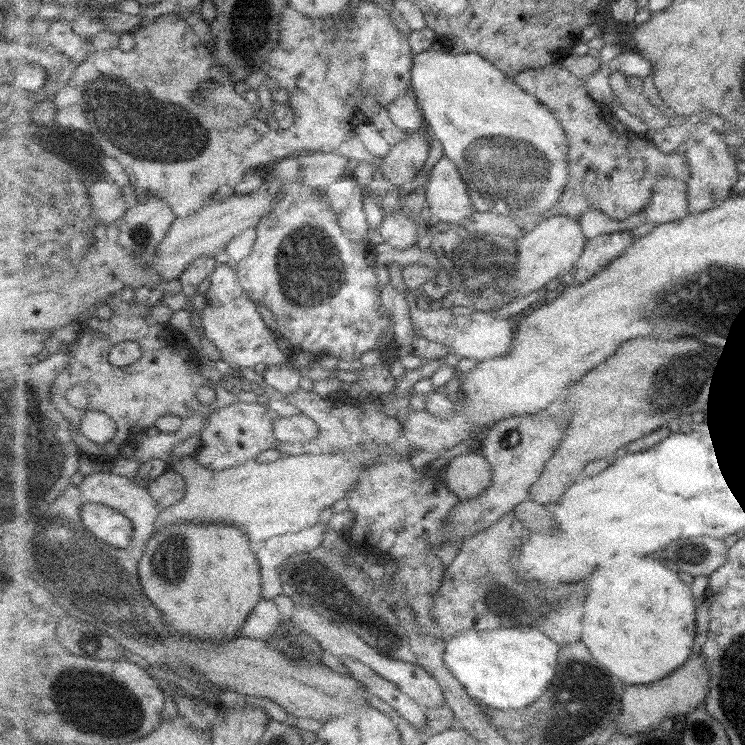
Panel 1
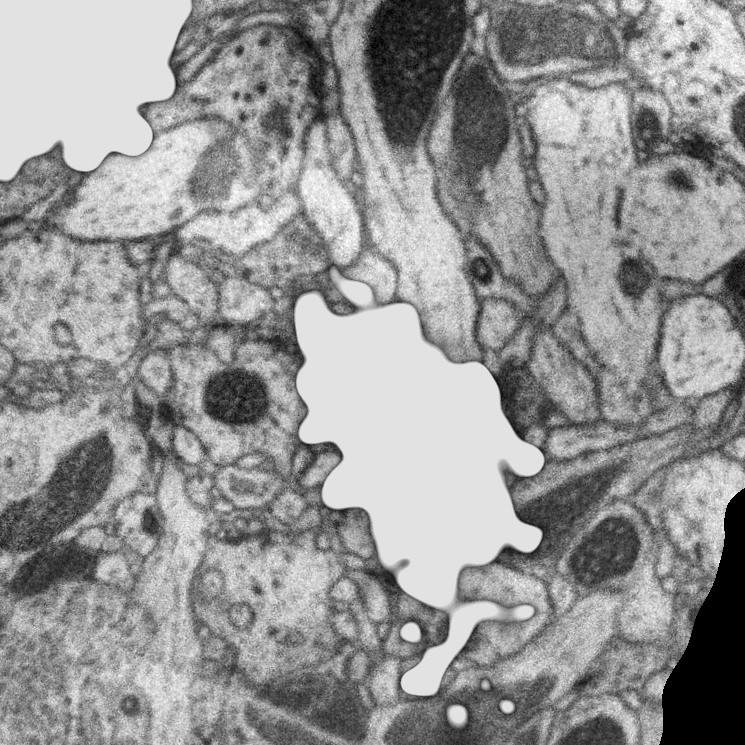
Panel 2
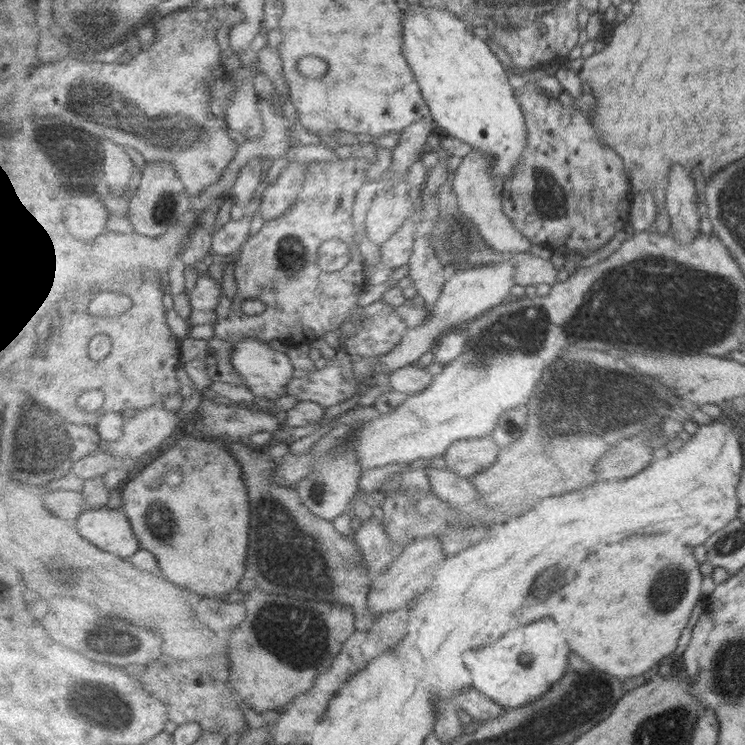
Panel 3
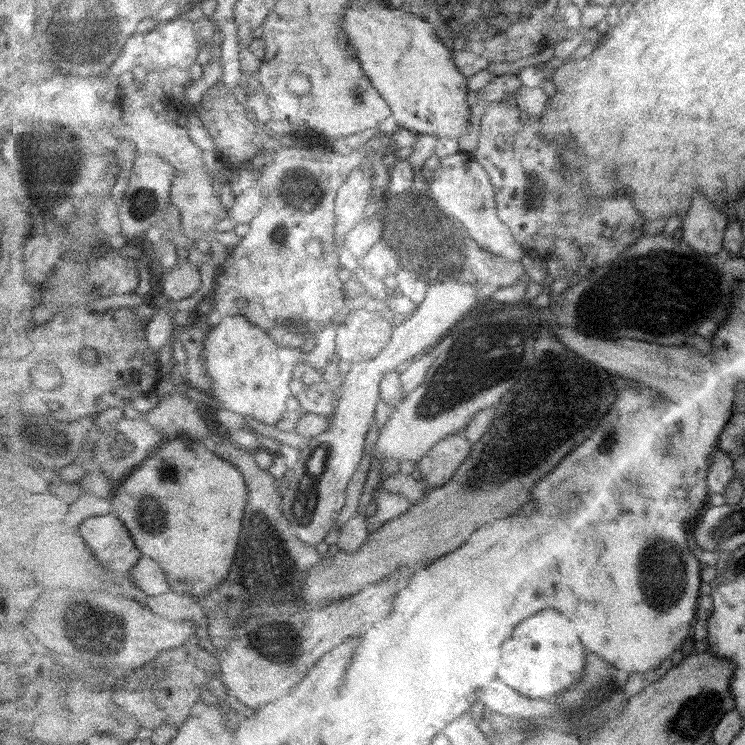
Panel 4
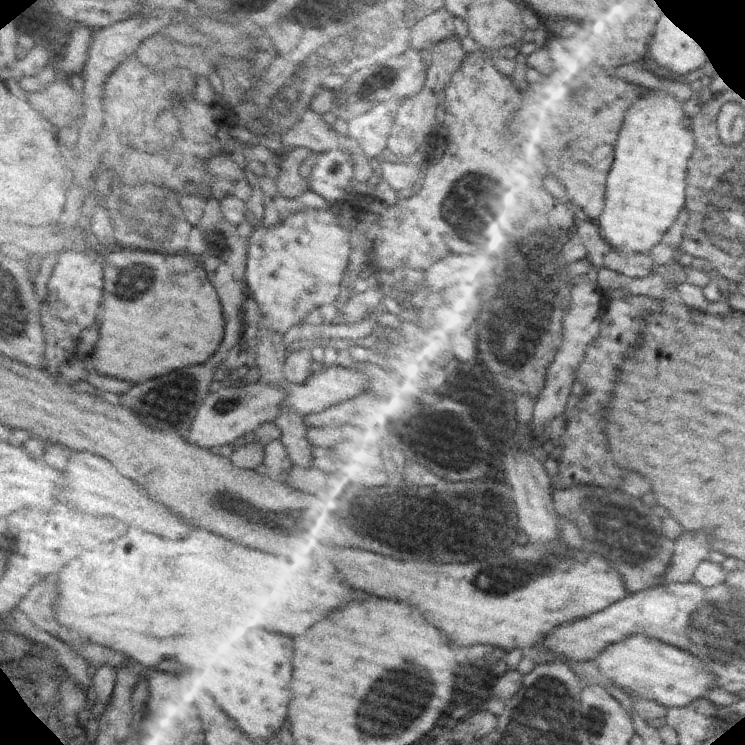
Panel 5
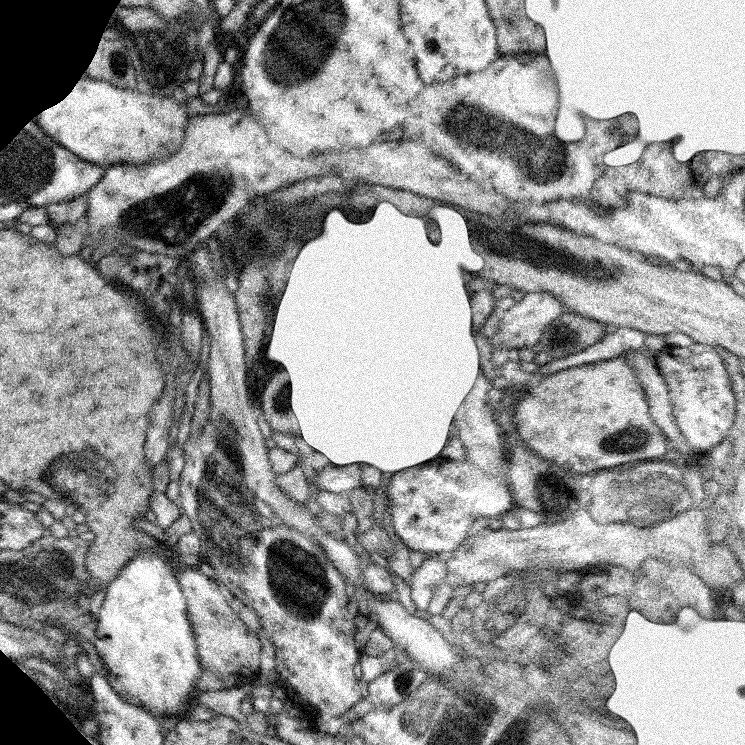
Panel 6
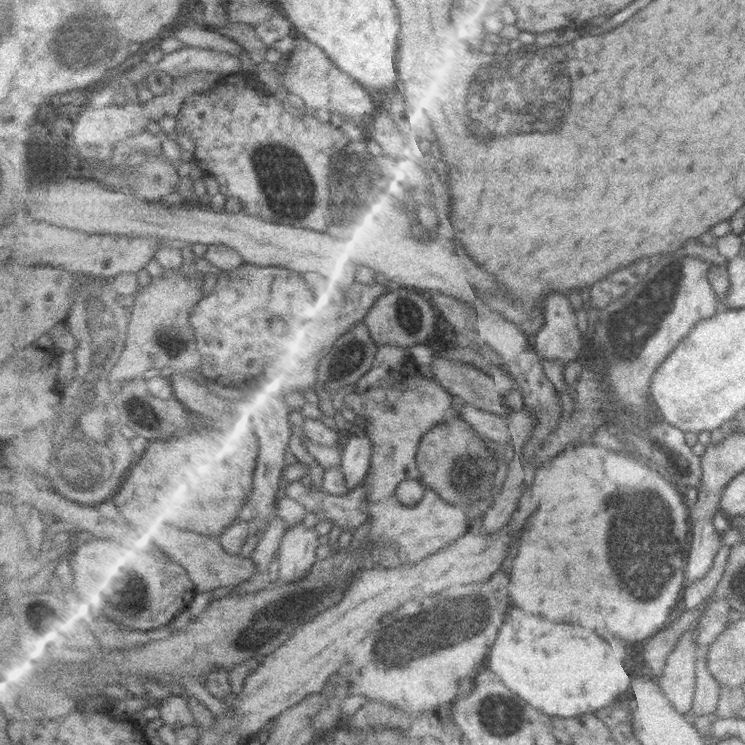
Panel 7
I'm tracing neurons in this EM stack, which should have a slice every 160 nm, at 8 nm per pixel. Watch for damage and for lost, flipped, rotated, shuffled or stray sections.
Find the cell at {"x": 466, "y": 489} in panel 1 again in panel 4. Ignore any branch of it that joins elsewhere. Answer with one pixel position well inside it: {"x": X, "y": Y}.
{"x": 439, "y": 465}

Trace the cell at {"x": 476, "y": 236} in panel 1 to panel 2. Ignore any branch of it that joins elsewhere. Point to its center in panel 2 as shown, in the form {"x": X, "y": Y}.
{"x": 298, "y": 249}

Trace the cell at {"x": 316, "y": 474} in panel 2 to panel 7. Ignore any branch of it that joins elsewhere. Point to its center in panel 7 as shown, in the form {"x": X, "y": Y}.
{"x": 245, "y": 329}

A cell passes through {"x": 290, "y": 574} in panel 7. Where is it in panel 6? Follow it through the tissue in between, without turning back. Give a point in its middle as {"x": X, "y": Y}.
{"x": 521, "y": 324}

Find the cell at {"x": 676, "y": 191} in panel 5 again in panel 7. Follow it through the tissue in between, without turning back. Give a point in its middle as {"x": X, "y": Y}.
{"x": 334, "y": 2}

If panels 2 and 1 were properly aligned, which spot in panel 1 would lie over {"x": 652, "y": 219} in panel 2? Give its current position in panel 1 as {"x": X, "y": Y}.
{"x": 617, "y": 581}

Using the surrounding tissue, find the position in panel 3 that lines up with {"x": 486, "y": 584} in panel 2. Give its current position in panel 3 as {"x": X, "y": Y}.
{"x": 229, "y": 536}

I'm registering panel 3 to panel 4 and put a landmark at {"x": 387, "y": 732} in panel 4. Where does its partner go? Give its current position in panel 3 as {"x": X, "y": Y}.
{"x": 382, "y": 738}

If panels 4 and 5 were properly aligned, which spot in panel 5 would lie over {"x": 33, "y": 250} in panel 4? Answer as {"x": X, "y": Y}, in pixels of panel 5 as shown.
{"x": 261, "y": 40}

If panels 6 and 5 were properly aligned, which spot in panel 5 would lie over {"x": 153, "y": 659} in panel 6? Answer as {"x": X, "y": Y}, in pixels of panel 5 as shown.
{"x": 651, "y": 112}

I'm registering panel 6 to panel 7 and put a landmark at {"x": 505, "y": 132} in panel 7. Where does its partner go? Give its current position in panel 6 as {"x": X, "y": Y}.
{"x": 121, "y": 465}

